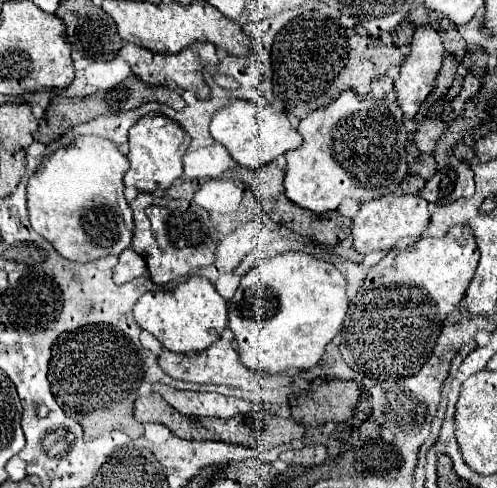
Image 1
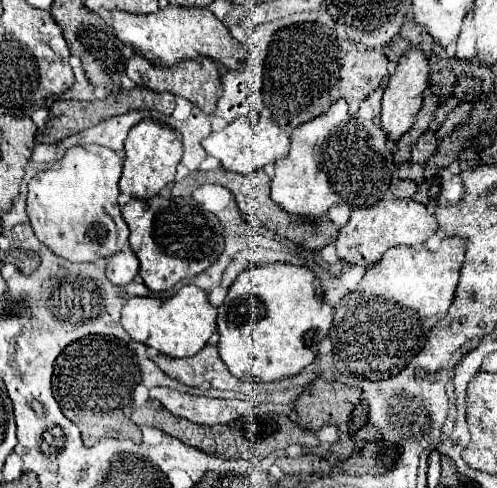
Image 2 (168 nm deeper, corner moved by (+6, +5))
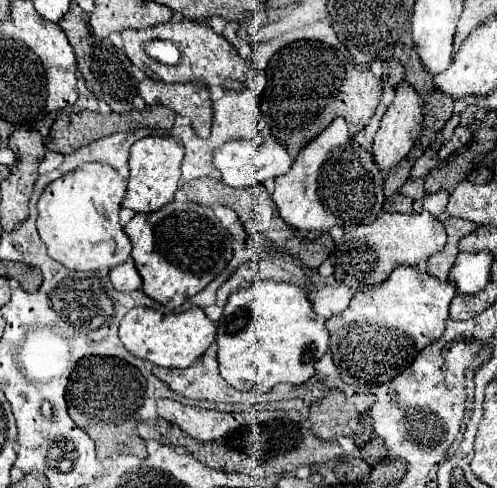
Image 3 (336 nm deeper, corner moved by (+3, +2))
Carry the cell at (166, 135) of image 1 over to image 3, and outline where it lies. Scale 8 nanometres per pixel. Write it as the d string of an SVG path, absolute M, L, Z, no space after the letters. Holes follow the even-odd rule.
M149 136L143 140L137 140L131 146L131 156L129 156L129 184L127 184L127 194L123 200L123 206L137 212L137 214L149 214L157 212L165 204L173 200L175 190L179 188L179 178L181 178L181 162L183 162L183 144L171 136Z

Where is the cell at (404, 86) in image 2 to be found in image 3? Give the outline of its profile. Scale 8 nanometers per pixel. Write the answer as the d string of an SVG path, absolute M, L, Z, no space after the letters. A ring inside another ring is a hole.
M401 82L395 90L393 106L385 112L373 142L373 158L375 158L375 164L381 166L381 170L395 168L409 154L409 150L415 146L417 134L421 130L421 122L423 122L423 114L421 114L419 94L407 82Z

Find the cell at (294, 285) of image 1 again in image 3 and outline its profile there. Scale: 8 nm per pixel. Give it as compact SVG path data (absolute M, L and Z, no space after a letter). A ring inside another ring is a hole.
M259 280L251 286L233 292L227 300L223 316L217 324L217 362L223 380L237 388L237 390L255 390L255 392L269 392L277 384L303 384L315 374L315 362L327 352L329 348L329 332L325 328L325 318L319 318L305 298L303 290L287 284L287 282L273 282L273 280Z

